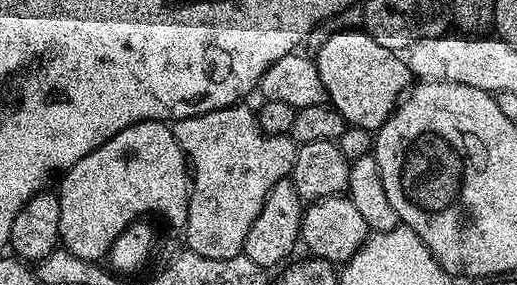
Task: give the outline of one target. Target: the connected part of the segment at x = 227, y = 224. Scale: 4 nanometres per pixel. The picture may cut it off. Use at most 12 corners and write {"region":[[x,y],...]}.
{"region":[[246,104],[172,126],[189,253],[228,260],[298,146]]}

